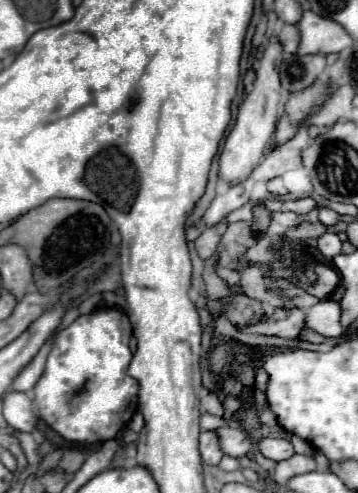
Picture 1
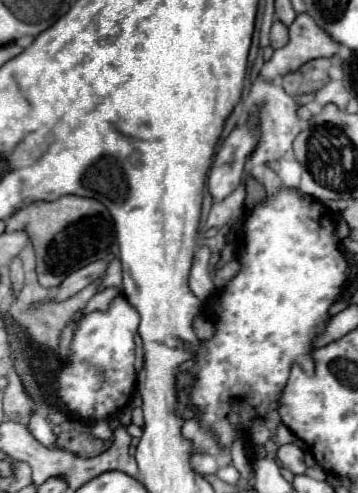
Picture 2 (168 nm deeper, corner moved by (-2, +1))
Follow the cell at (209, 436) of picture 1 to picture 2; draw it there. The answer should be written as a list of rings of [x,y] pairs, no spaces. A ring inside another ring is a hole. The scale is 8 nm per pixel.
[[[193,455],[191,457],[191,467],[199,475],[211,475],[211,473],[217,473],[219,463],[211,455]]]

